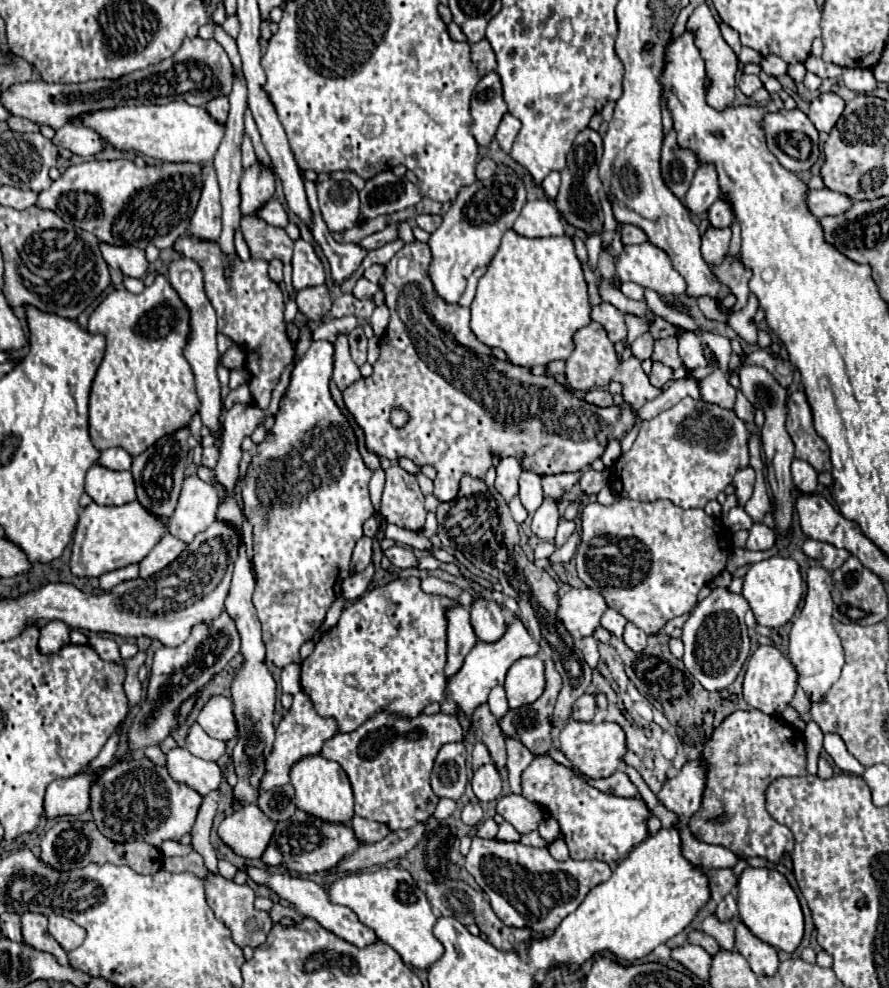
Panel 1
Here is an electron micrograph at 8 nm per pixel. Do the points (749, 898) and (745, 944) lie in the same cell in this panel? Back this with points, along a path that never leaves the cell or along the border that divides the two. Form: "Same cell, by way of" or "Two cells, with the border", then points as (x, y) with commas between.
Two cells, with the border (738, 918), (750, 929), (754, 936), (760, 938), (762, 942), (770, 944), (777, 951)

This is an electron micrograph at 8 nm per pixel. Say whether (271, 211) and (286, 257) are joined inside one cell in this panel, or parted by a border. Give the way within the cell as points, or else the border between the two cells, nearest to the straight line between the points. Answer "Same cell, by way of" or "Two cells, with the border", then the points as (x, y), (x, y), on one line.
Two cells, with the border (257, 215), (260, 218), (262, 218), (262, 220), (265, 220), (268, 224), (271, 224), (272, 226), (277, 226), (278, 228), (285, 229)

